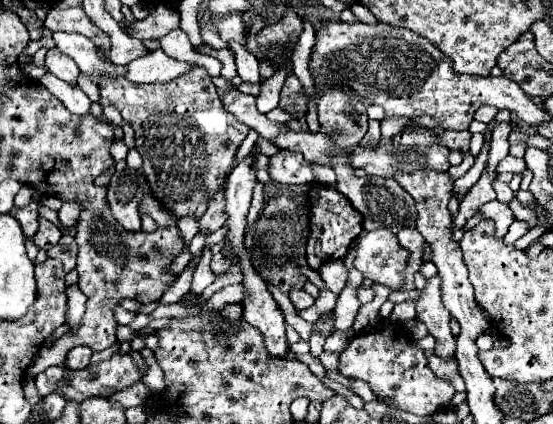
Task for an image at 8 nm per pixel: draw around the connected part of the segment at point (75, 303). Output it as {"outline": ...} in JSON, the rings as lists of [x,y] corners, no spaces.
{"outline":[[[72,284],[66,288],[66,296],[68,296],[68,310],[66,310],[66,322],[70,326],[70,330],[74,332],[80,324],[82,324],[82,316],[86,310],[86,294],[80,290],[78,284]]]}

